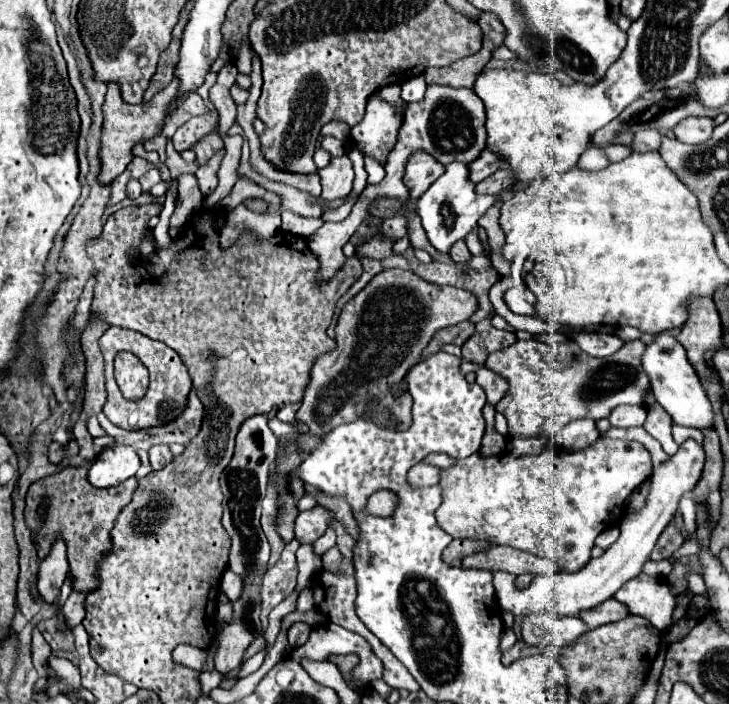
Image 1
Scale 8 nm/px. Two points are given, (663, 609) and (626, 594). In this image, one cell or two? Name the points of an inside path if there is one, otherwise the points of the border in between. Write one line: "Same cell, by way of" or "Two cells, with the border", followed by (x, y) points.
Same cell, by way of (656, 600)

